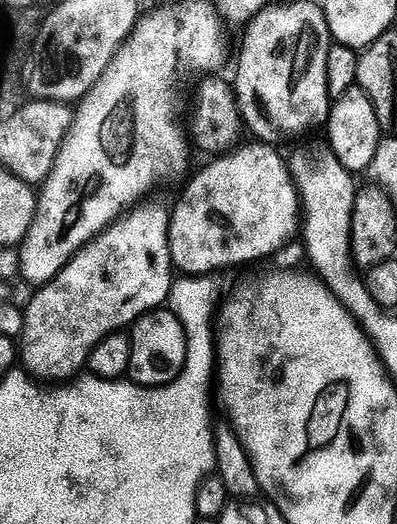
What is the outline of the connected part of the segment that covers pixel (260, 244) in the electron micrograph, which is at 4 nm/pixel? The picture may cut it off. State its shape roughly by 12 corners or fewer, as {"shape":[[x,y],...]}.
{"shape":[[271,144],[217,157],[170,213],[177,270],[271,258],[302,206]]}

